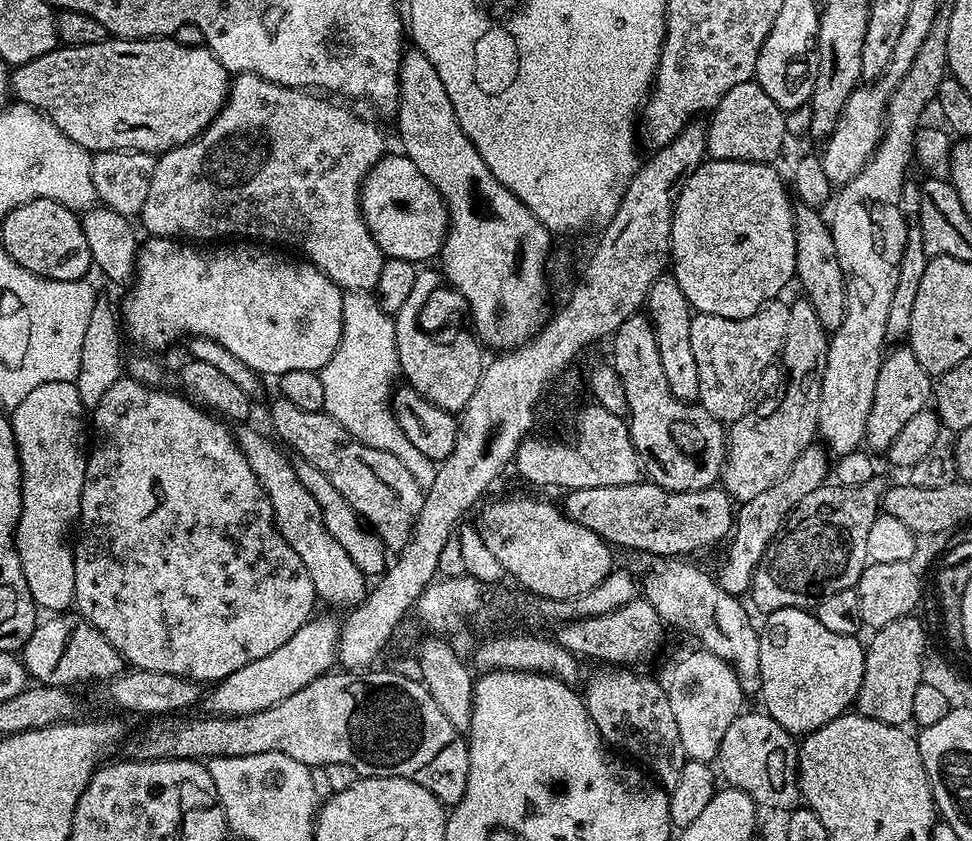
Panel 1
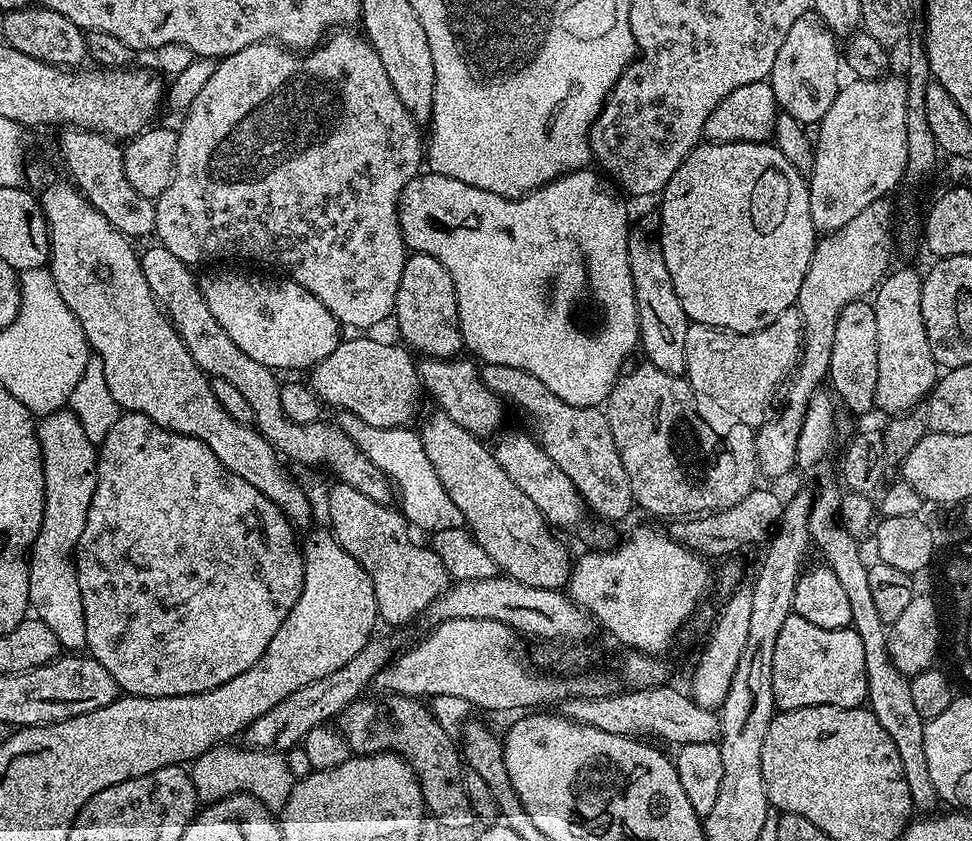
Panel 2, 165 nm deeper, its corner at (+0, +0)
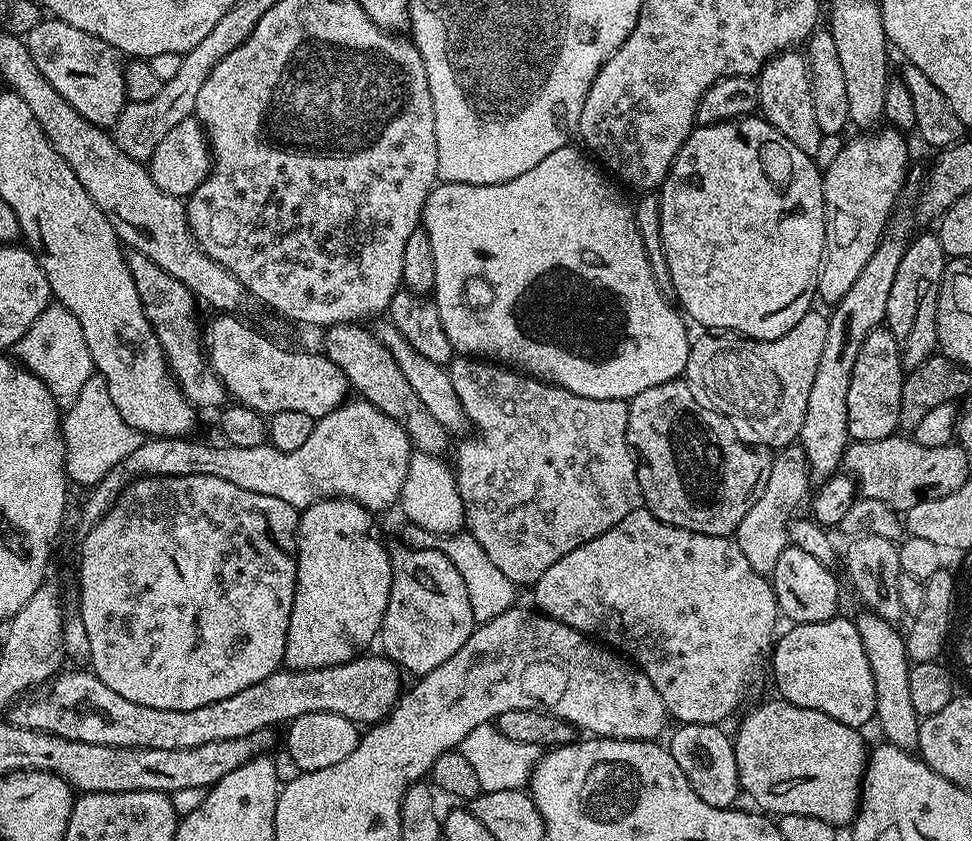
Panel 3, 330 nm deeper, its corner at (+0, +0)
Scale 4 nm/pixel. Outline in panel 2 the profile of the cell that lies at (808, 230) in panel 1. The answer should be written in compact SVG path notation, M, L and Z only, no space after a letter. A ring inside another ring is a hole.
M867 299L855 300L842 310L838 318L838 326L834 330L834 350L830 350L830 366L828 367L827 383L832 383L831 391L838 397L839 403L852 412L873 411L878 390L878 321L874 319L874 310Z

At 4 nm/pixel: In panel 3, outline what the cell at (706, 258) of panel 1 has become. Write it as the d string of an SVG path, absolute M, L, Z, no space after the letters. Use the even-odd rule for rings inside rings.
M759 114L740 116L737 120L723 120L717 124L701 124L693 127L682 150L678 150L672 169L658 189L658 195L662 246L666 254L668 273L672 279L672 292L678 304L680 299L679 307L686 313L689 321L697 320L704 330L723 330L728 334L746 336L750 340L777 340L782 338L782 334L786 334L786 330L798 326L798 322L802 322L806 313L813 311L812 300L817 299L816 283L820 273L826 234L822 170L813 157L798 150L798 146L794 146L790 138L782 138L782 134L778 134L778 130L774 130L774 126L770 126L770 122L766 122L763 116Z

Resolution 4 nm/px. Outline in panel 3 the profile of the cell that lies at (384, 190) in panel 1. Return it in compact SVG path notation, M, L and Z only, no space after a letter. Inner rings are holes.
M569 146L554 150L554 154L546 154L546 158L542 158L538 166L526 170L526 174L518 174L518 178L510 178L501 184L437 183L426 198L422 217L424 233L430 238L430 247L434 250L434 299L442 318L442 330L446 330L446 338L450 338L453 353L507 366L586 398L629 401L650 386L683 377L690 347L689 325L674 307L673 301L658 286L654 270L650 270L646 246L642 246L642 238L638 234L633 205L627 204L612 189L613 181L577 148Z

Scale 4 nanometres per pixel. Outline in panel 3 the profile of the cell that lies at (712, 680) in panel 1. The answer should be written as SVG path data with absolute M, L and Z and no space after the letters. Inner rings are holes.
M799 443L779 449L770 466L770 478L766 481L766 490L762 490L762 498L758 498L758 502L754 502L750 510L746 510L746 518L738 522L734 533L738 550L746 554L747 561L750 562L750 566L754 566L754 570L758 570L758 574L771 574L778 563L779 555L788 548L788 525L797 515L796 507L803 500L805 503L809 495L808 480L810 481L808 460Z

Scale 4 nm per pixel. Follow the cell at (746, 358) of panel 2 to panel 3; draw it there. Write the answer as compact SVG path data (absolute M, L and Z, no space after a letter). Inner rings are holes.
M813 310L777 340L750 340L739 334L700 334L704 336L691 341L683 379L737 425L748 427L755 443L765 444L769 450L787 448L800 438L810 386L814 386L822 346L826 346L827 325L828 316Z

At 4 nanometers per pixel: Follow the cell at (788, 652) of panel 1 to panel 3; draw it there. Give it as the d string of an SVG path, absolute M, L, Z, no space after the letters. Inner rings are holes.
M835 618L809 624L793 623L788 629L790 630L784 637L781 635L775 641L770 653L772 676L776 679L777 690L780 691L777 693L794 706L825 712L830 714L830 718L851 728L863 729L864 724L871 725L876 715L874 674L870 670L870 662L866 660L866 650L862 646L862 638L858 638L855 623L851 619Z

